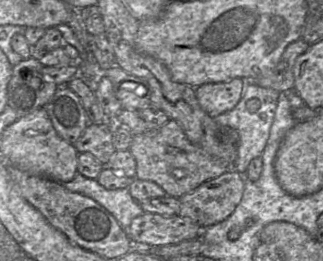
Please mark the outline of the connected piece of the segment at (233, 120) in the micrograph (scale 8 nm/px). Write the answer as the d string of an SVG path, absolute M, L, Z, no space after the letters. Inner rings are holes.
M248 81L238 104L232 110L219 114L213 118L218 124L229 126L239 133L240 144L237 158L233 163L232 169L242 175L245 174L250 161L262 155L273 123L278 96L278 91L271 88L263 88L252 81ZM254 98L259 100L259 107L256 111L251 112L247 109L246 104L248 100Z

